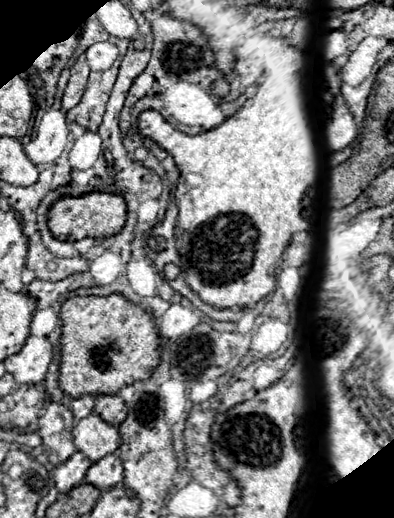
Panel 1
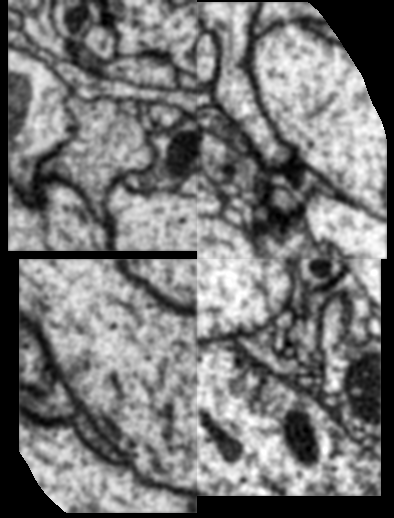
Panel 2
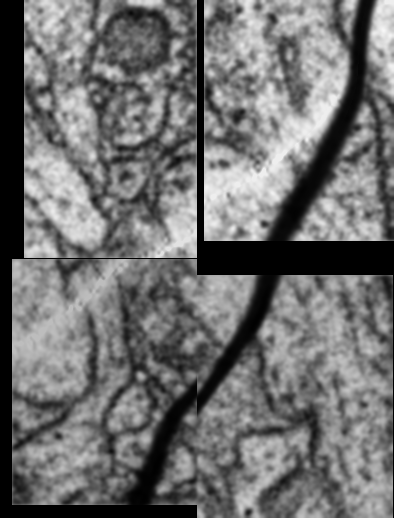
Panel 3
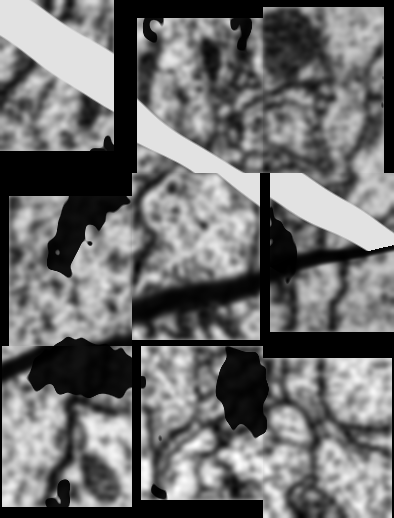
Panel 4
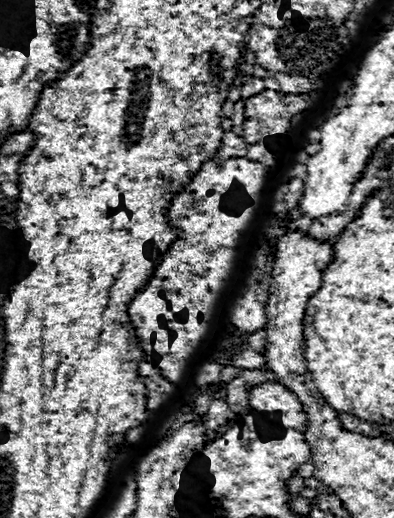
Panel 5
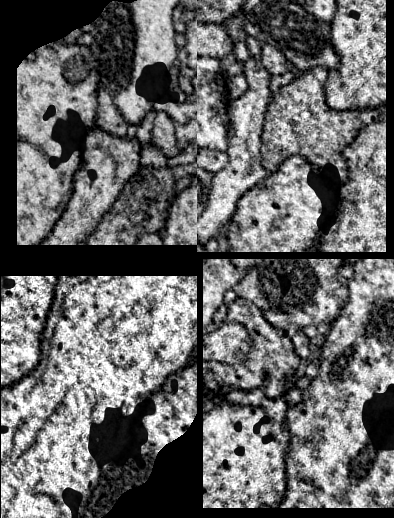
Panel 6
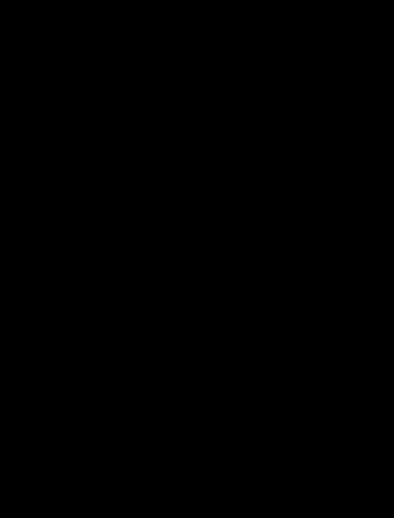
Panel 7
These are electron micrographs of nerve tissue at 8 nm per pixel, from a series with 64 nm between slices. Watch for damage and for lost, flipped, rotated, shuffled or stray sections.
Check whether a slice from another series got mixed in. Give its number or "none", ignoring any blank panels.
1

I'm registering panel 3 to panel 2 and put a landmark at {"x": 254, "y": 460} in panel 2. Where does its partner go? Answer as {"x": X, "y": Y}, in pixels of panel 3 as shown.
{"x": 272, "y": 28}

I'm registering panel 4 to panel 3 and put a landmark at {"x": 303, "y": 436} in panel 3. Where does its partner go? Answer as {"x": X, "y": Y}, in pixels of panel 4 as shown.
{"x": 75, "y": 412}

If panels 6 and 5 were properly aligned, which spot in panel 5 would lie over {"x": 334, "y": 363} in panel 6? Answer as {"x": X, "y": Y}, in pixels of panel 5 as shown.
{"x": 218, "y": 75}

